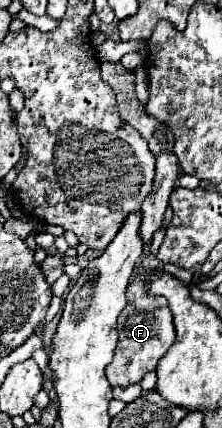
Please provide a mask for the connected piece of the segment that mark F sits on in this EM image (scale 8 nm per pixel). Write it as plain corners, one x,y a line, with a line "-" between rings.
152,273
138,275
128,285
128,305
118,317
118,335
120,335
118,347
114,351
112,363
106,367
106,377
112,387
116,387
116,385
128,387
132,383
140,383
144,373
156,369
158,361
166,355
166,351
170,349
170,345
176,339
168,301
164,297
148,295
148,291
146,291
150,277
152,277

